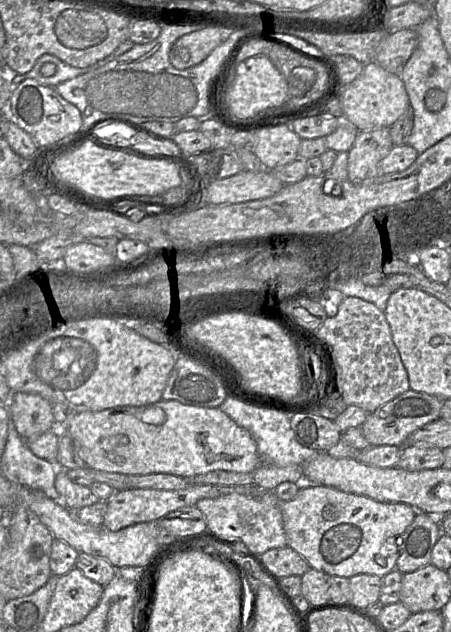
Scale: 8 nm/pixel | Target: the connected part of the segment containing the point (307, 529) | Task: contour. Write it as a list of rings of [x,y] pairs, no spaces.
[[[300,484],[296,497],[281,501],[287,546],[302,555],[311,568],[329,576],[358,574],[384,577],[396,569],[398,542],[419,512],[405,503],[382,503],[333,487]]]

